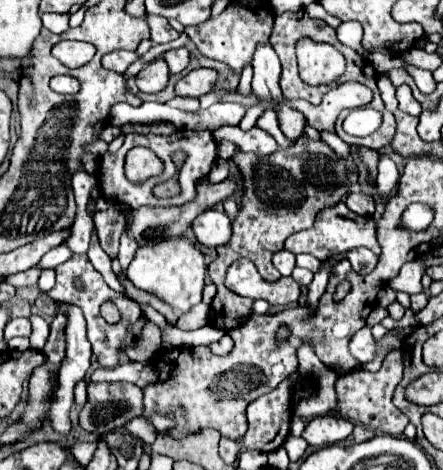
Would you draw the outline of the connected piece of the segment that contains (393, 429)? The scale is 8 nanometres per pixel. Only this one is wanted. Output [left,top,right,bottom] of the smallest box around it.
[335,350,409,434]

